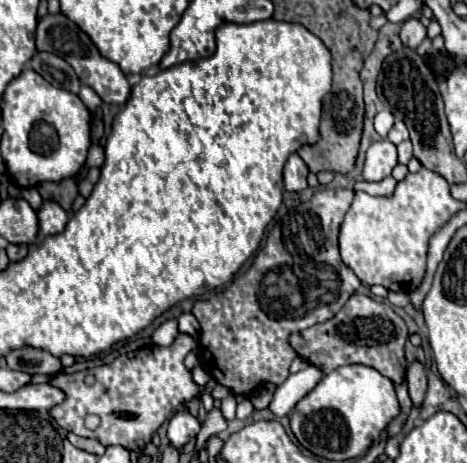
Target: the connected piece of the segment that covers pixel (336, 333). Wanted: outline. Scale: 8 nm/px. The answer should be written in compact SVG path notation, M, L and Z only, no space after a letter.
M352 294L334 318L292 334L290 344L310 364L320 366L324 374L344 364L366 364L382 372L392 382L402 382L408 368L404 358L406 338L408 328L390 304L376 302L364 294Z

